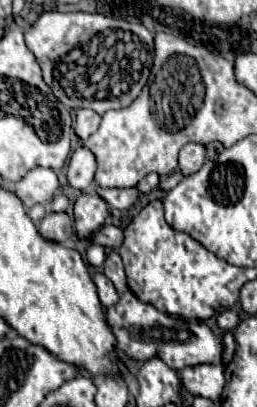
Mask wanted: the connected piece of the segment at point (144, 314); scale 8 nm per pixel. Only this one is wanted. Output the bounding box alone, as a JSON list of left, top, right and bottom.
[104,292,222,372]

